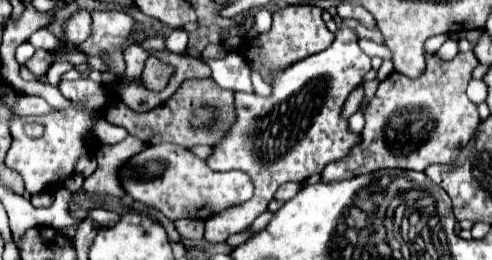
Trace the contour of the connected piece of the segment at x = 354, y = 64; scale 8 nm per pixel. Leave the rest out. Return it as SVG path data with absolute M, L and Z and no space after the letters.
M343 26L337 30L333 44L323 50L321 54L311 54L299 62L287 66L287 70L275 70L271 74L271 96L259 96L255 92L235 92L235 122L223 136L223 140L213 146L211 156L207 158L207 166L211 170L241 170L249 174L255 184L255 194L251 200L239 206L231 206L211 218L205 220L205 234L203 240L211 244L219 244L227 240L227 236L241 232L247 228L259 214L265 212L267 204L273 200L275 190L285 182L303 182L305 178L319 174L329 162L345 158L361 140L361 134L353 134L349 130L349 122L341 116L343 104L349 92L361 84L363 76L371 70L371 58L363 54L357 44L357 34Z

